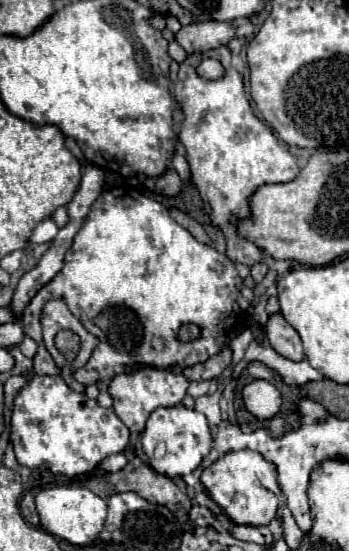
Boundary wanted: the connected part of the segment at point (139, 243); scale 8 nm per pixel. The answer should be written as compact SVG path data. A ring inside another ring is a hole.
M112 188L100 194L92 204L82 228L74 236L70 250L66 252L62 270L38 290L22 316L24 334L38 344L34 356L36 374L60 374L52 356L40 344L40 310L46 300L60 298L66 302L70 312L82 320L82 326L100 338L100 346L82 368L82 384L96 384L98 380L114 378L120 372L138 366L156 368L188 368L206 362L210 356L226 346L226 332L234 324L240 308L236 304L236 294L242 288L242 278L226 254L216 252L192 238L188 230L174 222L168 208L136 190ZM182 324L196 324L202 334L196 340L178 340L178 330Z

